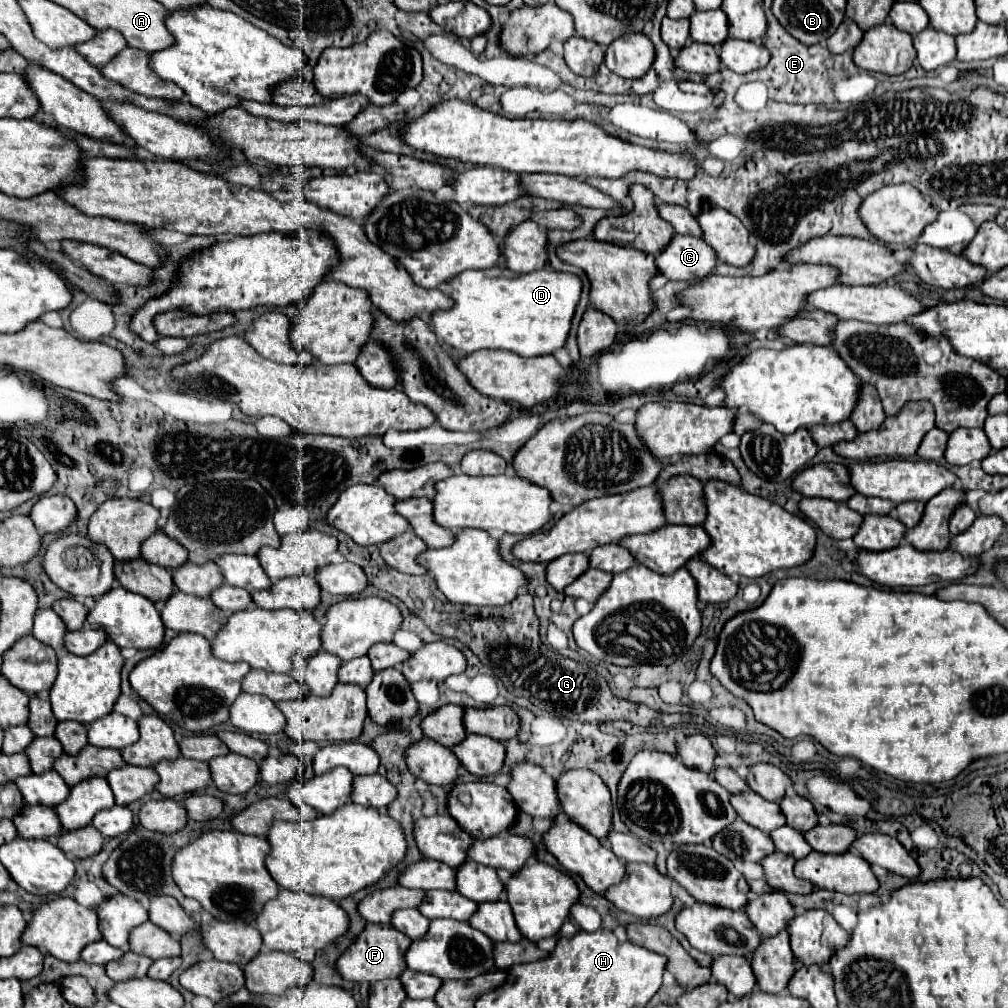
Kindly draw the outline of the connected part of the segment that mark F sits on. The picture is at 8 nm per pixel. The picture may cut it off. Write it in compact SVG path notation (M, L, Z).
M367 923L365 931L359 935L359 939L341 955L337 961L337 969L343 979L347 981L357 981L357 983L375 983L381 979L391 979L399 977L401 971L405 971L405 951L409 949L411 939L397 931L391 925L375 925Z

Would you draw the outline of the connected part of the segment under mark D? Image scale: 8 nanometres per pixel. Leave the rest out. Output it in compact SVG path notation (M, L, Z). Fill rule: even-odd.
M503 267L485 271L463 271L447 281L453 307L435 311L431 325L437 337L463 355L477 349L507 349L523 357L549 355L565 345L571 317L579 303L581 279L573 273L541 269L513 273Z

